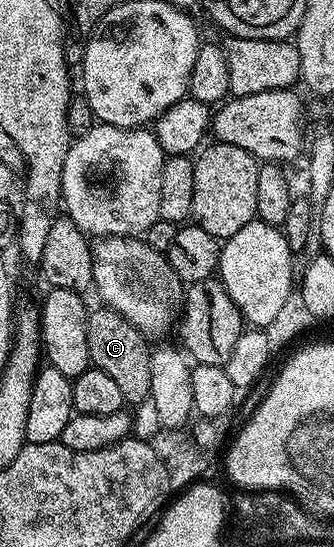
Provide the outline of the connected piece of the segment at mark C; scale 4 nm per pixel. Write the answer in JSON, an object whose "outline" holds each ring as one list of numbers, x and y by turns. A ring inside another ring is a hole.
{"outline":[[100,305,99,310,92,309,87,316,87,335,89,336,89,356,92,367,106,372,117,383,124,403,146,403,151,397,153,368,148,339,136,326,129,324,121,312],[148,345,148,346,147,346]]}

